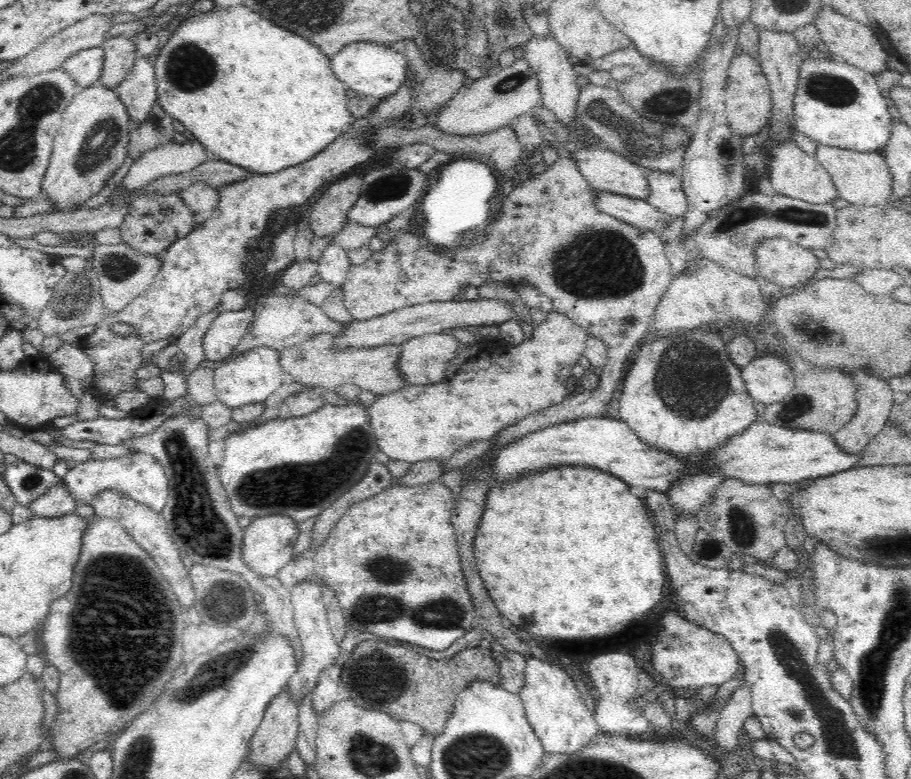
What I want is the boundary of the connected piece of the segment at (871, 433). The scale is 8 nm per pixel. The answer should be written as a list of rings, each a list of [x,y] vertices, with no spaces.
[[[858,369],[850,374],[850,378],[857,385],[857,401],[859,408],[849,424],[846,424],[841,430],[838,430],[833,436],[836,445],[840,445],[839,447],[844,452],[858,454],[858,452],[861,452],[861,450],[864,450],[866,446],[868,446],[874,436],[878,436],[885,428],[889,414],[892,412],[892,408],[894,408],[895,404],[893,391],[890,389],[888,382],[883,379],[866,374],[866,372]]]

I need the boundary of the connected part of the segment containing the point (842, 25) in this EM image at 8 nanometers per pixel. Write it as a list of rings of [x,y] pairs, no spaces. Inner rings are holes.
[[[827,1],[824,2],[823,7],[820,8],[818,16],[814,20],[813,25],[820,31],[821,39],[828,46],[829,52],[835,56],[841,57],[844,62],[852,66],[861,68],[870,74],[877,75],[884,70],[888,70],[888,52],[886,47],[875,36],[873,31],[867,24],[861,24],[854,20],[842,16],[836,12]]]

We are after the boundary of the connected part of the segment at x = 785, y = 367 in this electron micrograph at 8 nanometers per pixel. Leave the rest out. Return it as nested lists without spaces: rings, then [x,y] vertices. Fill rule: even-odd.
[[[773,353],[756,357],[741,370],[748,395],[761,404],[776,404],[795,388],[790,362]]]

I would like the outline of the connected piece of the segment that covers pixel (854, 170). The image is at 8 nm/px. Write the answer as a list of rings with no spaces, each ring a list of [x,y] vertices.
[[[818,145],[816,160],[830,174],[838,196],[854,205],[880,206],[886,204],[893,192],[894,177],[880,152],[858,152],[832,146]]]

